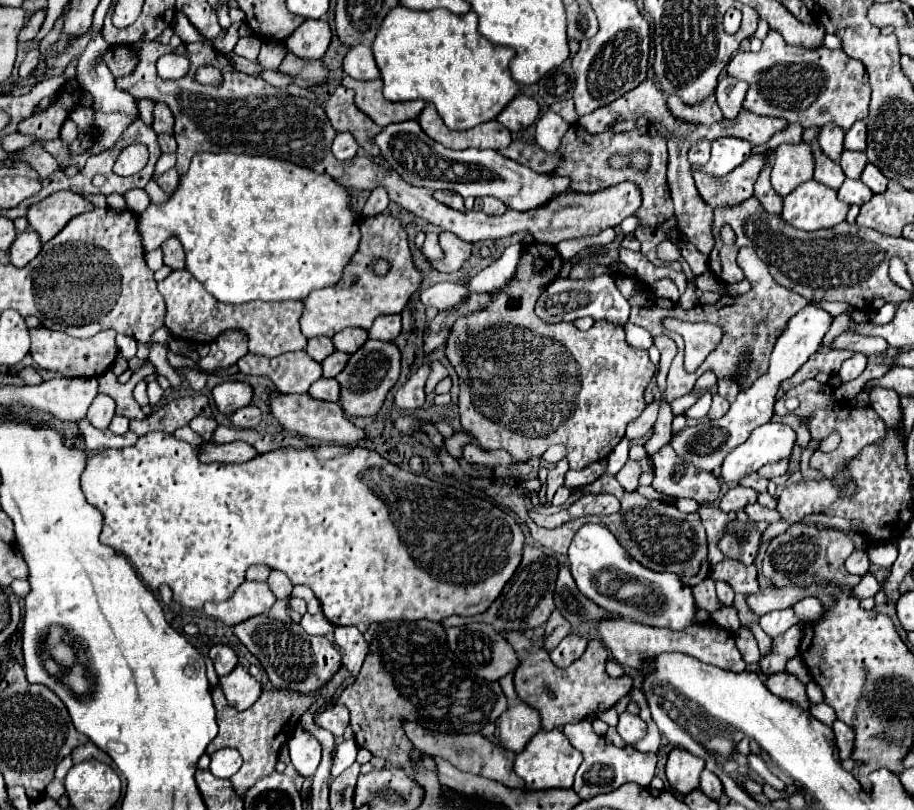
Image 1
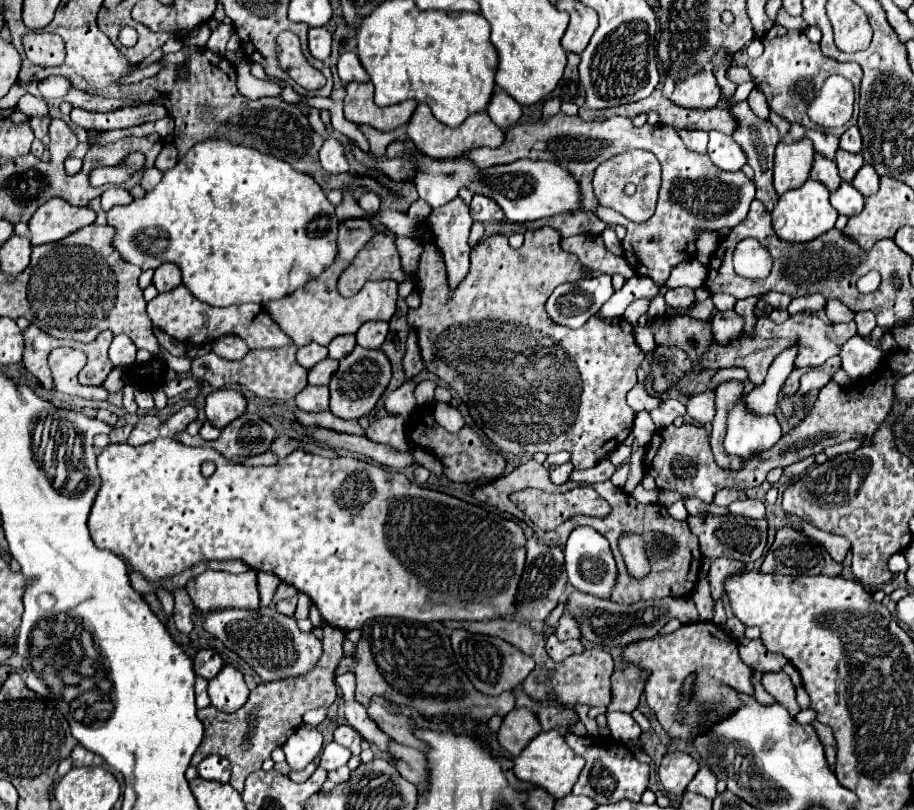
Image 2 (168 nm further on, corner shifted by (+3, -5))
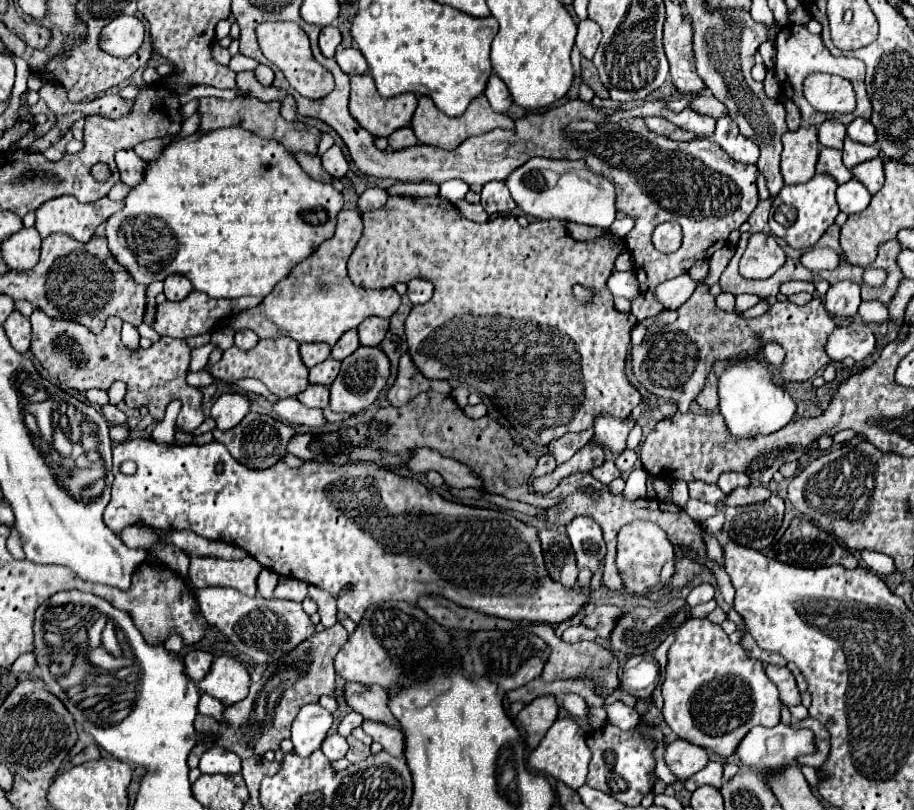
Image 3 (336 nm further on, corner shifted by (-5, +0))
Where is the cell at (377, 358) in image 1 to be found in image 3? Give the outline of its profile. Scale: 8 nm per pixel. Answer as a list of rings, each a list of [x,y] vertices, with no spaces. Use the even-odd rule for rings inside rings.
[[[358,347],[350,357],[342,361],[340,375],[330,385],[330,409],[334,413],[348,413],[356,415],[362,409],[370,407],[382,389],[386,387],[386,381],[390,377],[390,359],[380,347]]]

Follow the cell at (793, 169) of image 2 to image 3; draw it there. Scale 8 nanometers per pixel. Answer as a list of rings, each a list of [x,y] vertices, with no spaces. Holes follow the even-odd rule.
[[[802,125],[798,131],[786,131],[782,135],[784,151],[780,171],[786,185],[798,185],[814,177],[814,165],[818,155],[814,157],[814,149],[822,149],[814,137],[818,135],[816,127]]]

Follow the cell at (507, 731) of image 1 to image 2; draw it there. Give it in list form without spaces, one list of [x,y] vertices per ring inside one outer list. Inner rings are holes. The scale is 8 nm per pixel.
[[[514,708],[504,716],[498,732],[498,742],[512,756],[518,756],[524,746],[542,732],[538,716],[530,708]]]

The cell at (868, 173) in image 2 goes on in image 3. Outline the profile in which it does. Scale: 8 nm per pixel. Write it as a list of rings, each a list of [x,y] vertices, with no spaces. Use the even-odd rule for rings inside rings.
[[[880,157],[872,159],[872,161],[864,161],[860,165],[856,165],[852,169],[852,175],[874,195],[876,191],[880,191],[882,183],[884,183],[884,161]]]

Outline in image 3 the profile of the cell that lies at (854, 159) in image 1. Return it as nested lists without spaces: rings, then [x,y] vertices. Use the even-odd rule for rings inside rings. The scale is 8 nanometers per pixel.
[[[844,139],[844,149],[842,149],[842,155],[844,155],[844,165],[848,169],[852,169],[854,165],[858,163],[864,163],[868,159],[874,159],[878,157],[878,151],[874,145],[862,145],[862,143],[856,143],[852,139]]]

